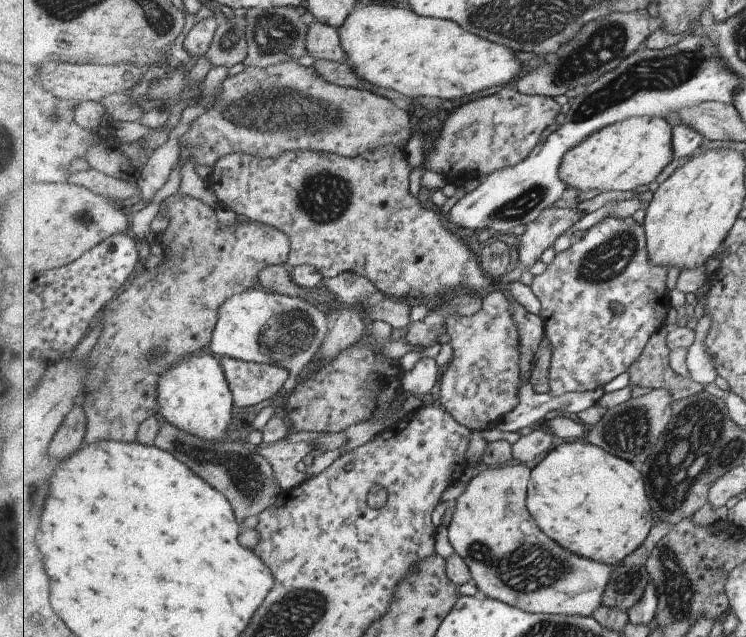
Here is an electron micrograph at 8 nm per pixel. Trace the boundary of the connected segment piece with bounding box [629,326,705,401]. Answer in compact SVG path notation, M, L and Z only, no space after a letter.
M665 326L661 328L660 332L649 340L645 351L641 354L641 357L632 365L629 370L630 382L634 386L649 388L651 389L664 389L667 390L675 401L681 401L684 399L692 398L697 394L705 391L705 386L703 384L698 384L693 382L688 377L683 378L679 376L673 368L671 368L671 362L669 362L669 357L672 356L672 350L668 346L668 334L670 333L670 328Z

